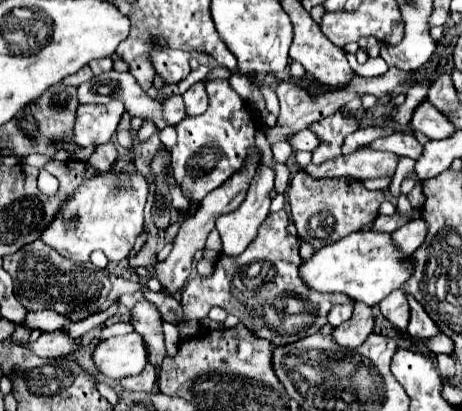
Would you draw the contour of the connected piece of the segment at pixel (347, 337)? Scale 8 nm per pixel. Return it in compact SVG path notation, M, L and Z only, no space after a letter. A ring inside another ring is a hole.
M357 302L351 320L347 320L345 324L333 328L333 340L343 346L343 348L357 348L361 346L367 336L373 332L373 316L371 316L371 308L367 304Z

